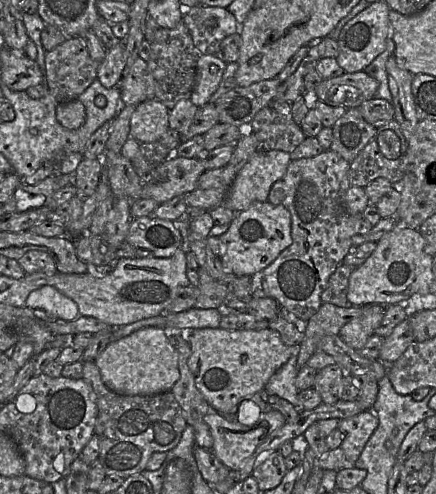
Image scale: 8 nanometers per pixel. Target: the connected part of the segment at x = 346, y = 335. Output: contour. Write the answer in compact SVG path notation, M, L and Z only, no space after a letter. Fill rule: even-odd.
M370 304L362 307L361 314L344 325L338 336L351 348L360 351L381 324L388 305Z

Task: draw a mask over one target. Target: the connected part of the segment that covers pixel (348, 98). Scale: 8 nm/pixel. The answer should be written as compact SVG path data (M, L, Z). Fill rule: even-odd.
M364 70L324 79L315 89L319 100L333 107L359 107L375 97L378 81Z

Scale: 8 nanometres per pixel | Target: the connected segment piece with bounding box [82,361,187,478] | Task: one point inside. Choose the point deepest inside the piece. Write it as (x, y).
(129, 429)

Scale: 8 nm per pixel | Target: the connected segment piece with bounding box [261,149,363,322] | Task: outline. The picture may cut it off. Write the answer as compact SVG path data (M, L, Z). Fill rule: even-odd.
M331 149L314 157L291 160L285 175L273 184L268 196L270 203L283 205L289 210L293 241L263 270L261 293L274 298L282 309L286 309L303 322L307 322L319 310L323 303L321 295L330 276L353 248L353 236L359 234L363 216L350 214L345 208L345 195L351 187L350 165L350 162Z

